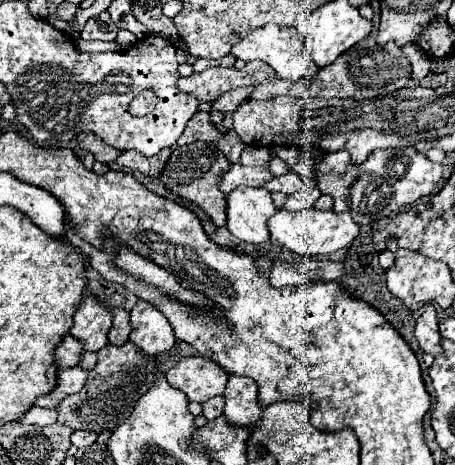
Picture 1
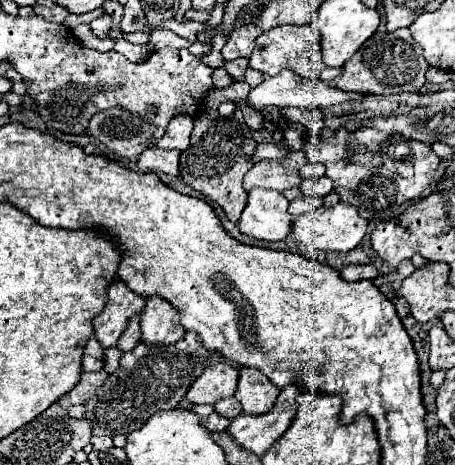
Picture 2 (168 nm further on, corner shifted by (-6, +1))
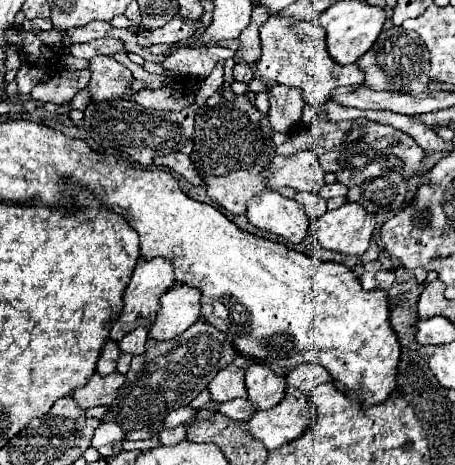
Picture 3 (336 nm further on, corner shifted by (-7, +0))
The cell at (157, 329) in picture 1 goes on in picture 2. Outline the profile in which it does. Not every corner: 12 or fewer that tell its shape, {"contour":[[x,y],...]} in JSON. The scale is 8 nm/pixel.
{"contour":[[162,297],[140,313],[142,341],[172,345],[184,335],[180,313]]}

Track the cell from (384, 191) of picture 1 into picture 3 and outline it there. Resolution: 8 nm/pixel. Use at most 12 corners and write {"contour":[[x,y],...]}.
{"contour":[[319,114],[293,134],[325,172],[387,222],[407,206],[425,150],[365,118]]}

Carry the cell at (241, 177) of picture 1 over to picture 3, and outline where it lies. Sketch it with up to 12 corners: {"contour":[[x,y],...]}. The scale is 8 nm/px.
{"contour":[[313,152],[275,156],[265,188],[315,192],[325,172]]}

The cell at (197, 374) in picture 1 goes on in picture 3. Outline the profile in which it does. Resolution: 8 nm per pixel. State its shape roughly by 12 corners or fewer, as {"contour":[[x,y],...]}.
{"contour":[[235,364],[207,384],[219,404],[245,398],[245,370]]}

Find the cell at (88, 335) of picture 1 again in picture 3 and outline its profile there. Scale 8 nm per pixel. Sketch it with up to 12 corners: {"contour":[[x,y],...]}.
{"contour":[[165,258],[141,260],[111,328],[119,342],[151,326],[159,298],[173,286]]}

